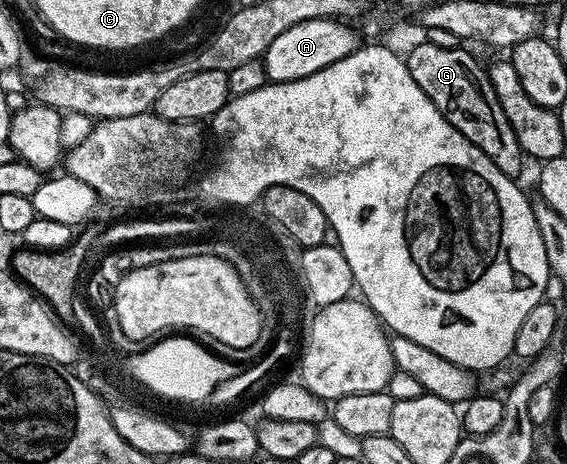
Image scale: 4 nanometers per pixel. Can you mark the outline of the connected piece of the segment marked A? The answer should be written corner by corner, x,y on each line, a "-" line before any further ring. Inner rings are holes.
333,19
303,21
299,25
291,25
287,33
279,33
263,56
266,80
270,83
286,83
311,77
311,73
319,73
319,69
327,69
327,65
335,65
335,61
357,50
359,40
356,33
337,23

